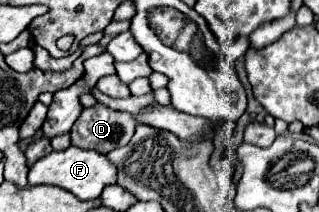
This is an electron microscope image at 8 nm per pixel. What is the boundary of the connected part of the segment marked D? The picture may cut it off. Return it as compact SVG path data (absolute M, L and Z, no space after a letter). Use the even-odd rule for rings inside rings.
M104 104L84 108L76 124L72 126L72 144L78 148L90 148L100 154L108 154L130 142L134 136L136 120L128 112L116 112Z

